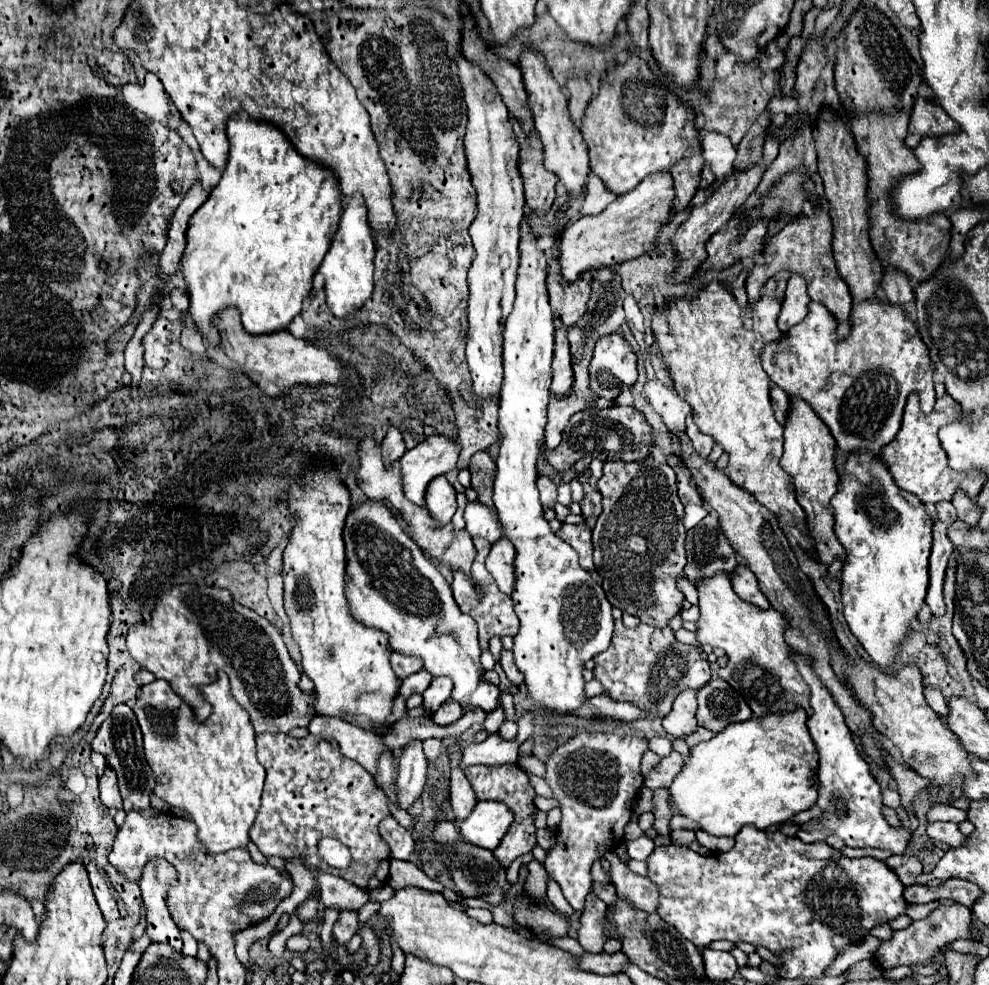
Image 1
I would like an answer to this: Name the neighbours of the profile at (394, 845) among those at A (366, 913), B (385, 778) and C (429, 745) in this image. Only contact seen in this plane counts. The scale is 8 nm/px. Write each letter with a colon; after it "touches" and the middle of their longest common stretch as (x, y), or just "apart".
A: apart
B: apart
C: apart

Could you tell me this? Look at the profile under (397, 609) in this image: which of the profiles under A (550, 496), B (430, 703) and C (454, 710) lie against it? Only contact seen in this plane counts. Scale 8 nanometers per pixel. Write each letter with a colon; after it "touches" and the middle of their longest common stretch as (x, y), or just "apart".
A: apart
B: touches (450, 679)
C: touches (458, 703)

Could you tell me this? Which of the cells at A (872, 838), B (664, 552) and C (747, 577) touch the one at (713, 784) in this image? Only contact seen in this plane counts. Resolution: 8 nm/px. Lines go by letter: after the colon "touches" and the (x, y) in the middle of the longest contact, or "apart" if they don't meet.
A: touches (817, 757)
B: apart
C: apart

